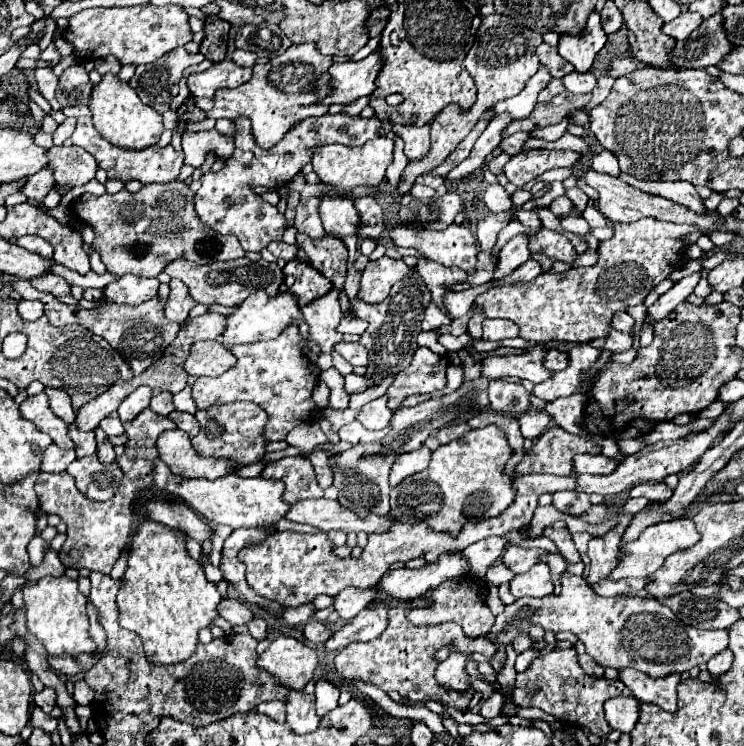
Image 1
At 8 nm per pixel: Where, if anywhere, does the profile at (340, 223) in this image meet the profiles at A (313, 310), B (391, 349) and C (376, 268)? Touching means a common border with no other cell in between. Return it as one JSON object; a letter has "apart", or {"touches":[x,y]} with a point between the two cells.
{"A":"apart","B":{"touches":[347,234]},"C":"apart"}

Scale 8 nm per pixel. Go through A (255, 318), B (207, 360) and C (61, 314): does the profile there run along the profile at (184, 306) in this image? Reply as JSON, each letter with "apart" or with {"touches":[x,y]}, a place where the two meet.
{"A":"apart","B":"apart","C":{"touches":[168,319]}}

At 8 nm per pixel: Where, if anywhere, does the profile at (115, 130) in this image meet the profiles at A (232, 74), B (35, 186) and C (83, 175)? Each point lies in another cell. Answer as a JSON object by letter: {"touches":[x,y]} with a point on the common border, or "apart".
{"A":"apart","B":"apart","C":"apart"}

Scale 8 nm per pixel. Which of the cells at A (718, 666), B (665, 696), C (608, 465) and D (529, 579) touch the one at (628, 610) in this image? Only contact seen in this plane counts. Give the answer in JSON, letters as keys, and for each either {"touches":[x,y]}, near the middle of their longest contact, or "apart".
{"A":{"touches":[718,653]},"B":{"touches":[647,673]},"C":"apart","D":{"touches":[534,597]}}

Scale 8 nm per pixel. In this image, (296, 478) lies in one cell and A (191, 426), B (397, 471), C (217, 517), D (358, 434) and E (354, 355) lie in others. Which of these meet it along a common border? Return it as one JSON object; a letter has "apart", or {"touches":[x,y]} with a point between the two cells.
{"A":"apart","B":"apart","C":{"touches":[284,487]},"D":"apart","E":"apart"}

